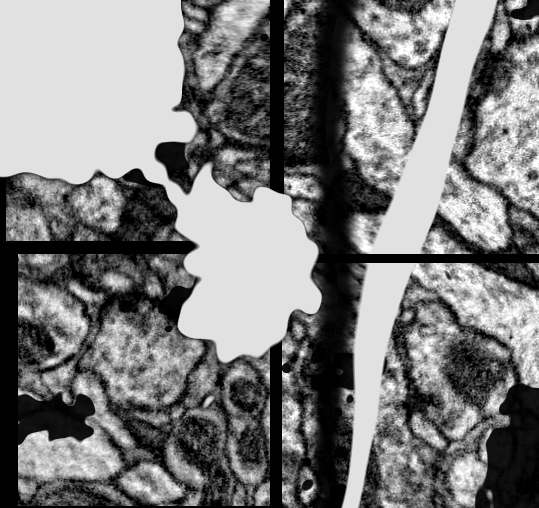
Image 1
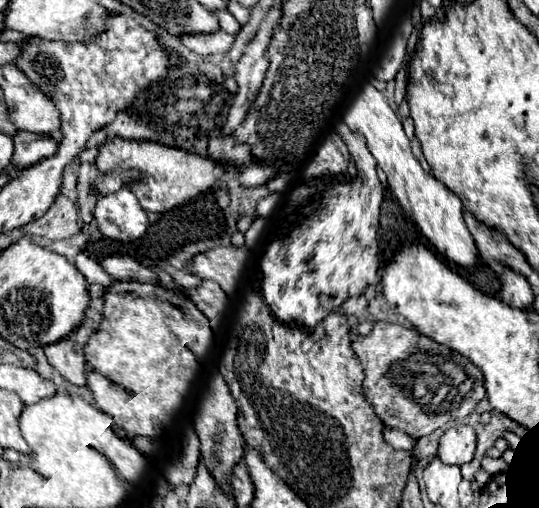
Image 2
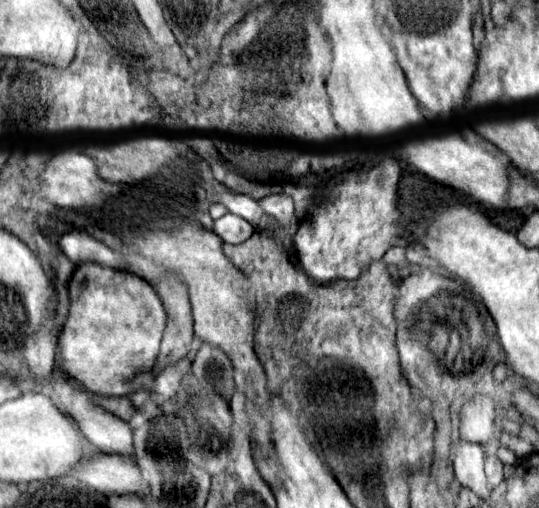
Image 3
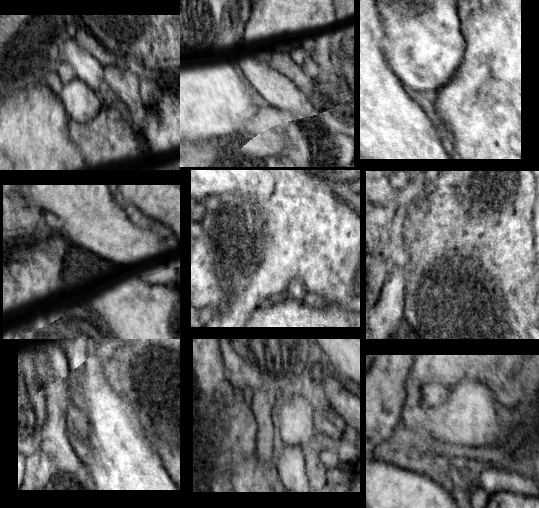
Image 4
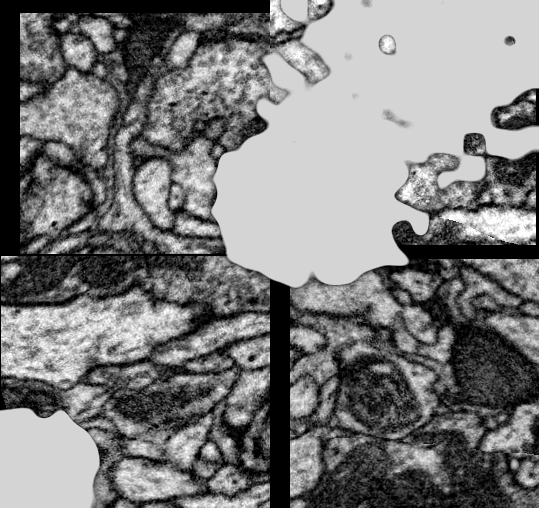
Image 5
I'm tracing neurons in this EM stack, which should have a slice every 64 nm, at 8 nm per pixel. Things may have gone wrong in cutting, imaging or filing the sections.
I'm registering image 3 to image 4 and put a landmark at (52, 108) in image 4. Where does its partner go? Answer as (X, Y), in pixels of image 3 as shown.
(203, 235)

